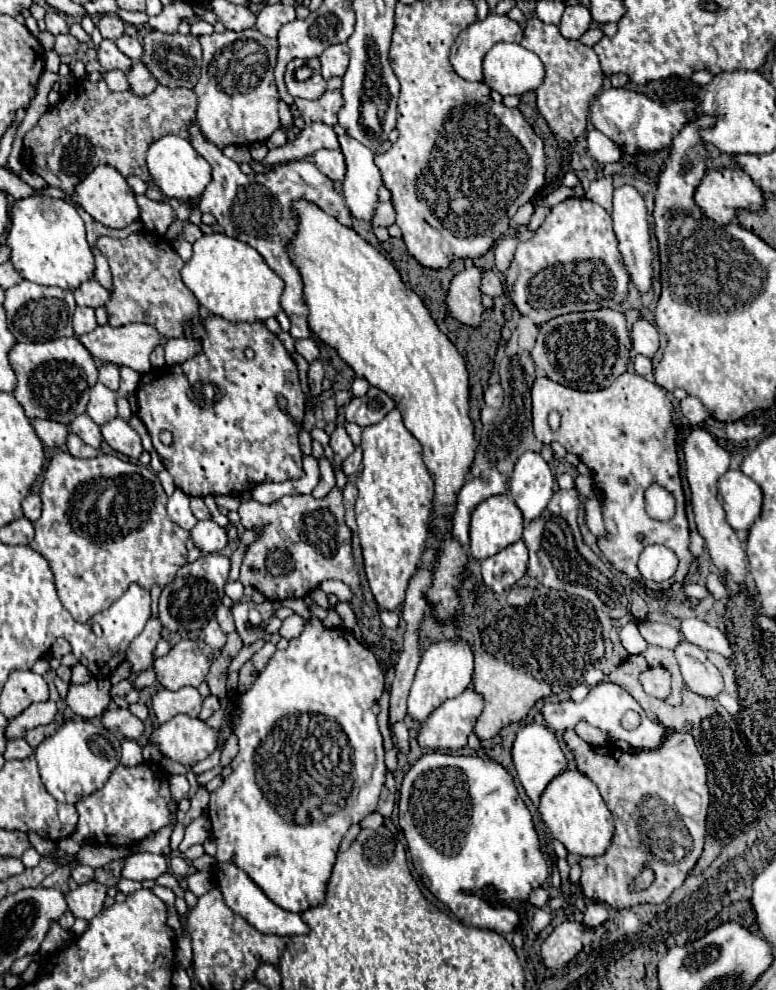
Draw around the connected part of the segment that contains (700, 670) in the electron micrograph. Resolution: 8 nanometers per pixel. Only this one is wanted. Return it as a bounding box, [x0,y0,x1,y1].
[674,643,722,697]

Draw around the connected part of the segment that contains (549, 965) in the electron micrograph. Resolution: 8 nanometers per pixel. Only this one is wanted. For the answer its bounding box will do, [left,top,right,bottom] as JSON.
[540,921,584,969]

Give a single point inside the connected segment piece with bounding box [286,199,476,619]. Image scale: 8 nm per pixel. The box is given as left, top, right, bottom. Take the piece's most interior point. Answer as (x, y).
(359, 306)

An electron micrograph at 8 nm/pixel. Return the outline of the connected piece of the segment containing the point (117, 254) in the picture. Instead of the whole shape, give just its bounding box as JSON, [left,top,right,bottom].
[94,233,198,337]

